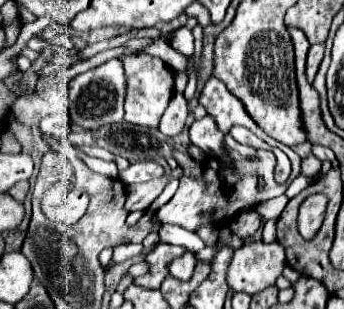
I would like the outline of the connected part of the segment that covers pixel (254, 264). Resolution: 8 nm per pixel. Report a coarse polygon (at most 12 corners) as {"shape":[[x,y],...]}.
{"shape":[[244,243],[234,253],[228,283],[260,293],[287,266],[278,243]]}

